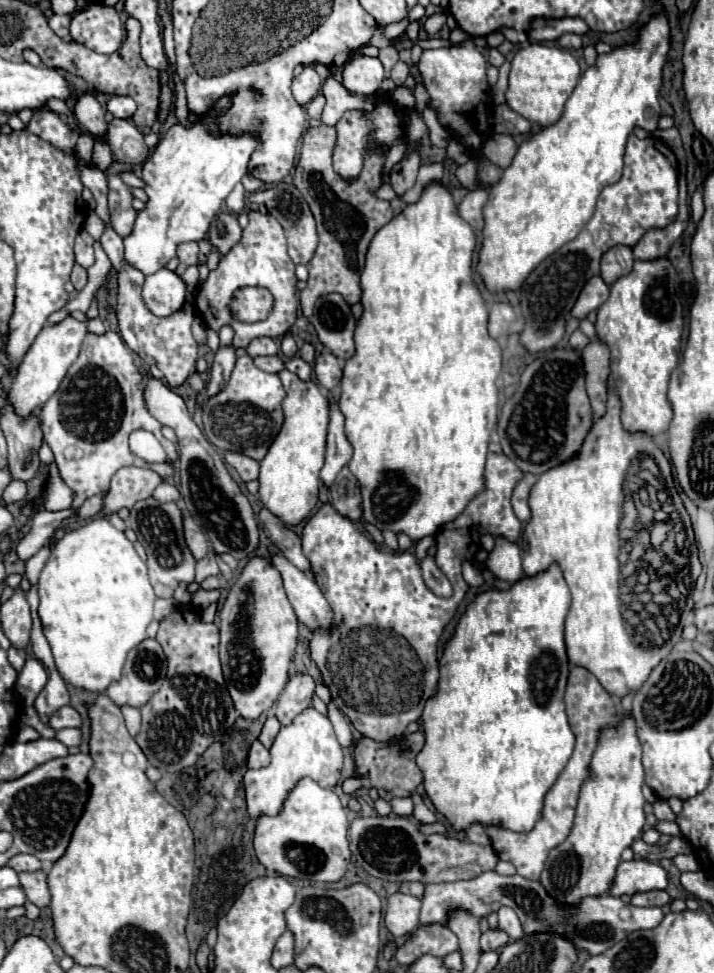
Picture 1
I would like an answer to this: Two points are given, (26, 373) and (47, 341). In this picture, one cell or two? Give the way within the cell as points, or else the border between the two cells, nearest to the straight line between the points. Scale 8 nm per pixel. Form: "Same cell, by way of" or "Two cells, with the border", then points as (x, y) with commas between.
Same cell, by way of (47, 370)

